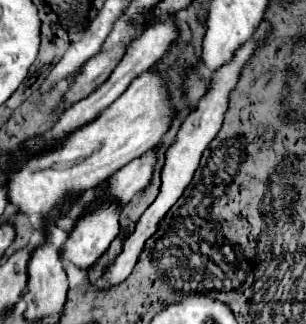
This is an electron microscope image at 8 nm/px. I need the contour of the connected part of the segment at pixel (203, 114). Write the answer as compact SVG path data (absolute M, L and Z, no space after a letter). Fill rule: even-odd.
M262 21L262 23L260 23L260 29L256 29L256 33L252 35L252 41L248 41L248 45L240 47L238 53L236 53L236 57L234 57L228 65L220 67L220 69L214 73L214 83L212 83L212 87L210 87L210 93L206 93L206 97L204 97L204 101L200 101L198 109L192 111L192 113L184 119L184 123L182 123L182 127L180 127L180 131L178 131L178 135L176 135L176 141L174 141L174 143L168 147L168 151L166 151L166 161L164 161L164 167L162 167L162 187L160 187L160 193L158 193L156 201L144 211L144 215L140 217L140 221L136 223L134 233L130 233L130 235L124 239L124 243L122 243L122 253L120 253L118 257L114 257L114 261L112 261L110 267L106 269L106 273L104 273L106 285L104 285L104 287L120 285L120 283L124 281L124 277L128 277L128 275L132 273L132 269L134 269L134 265L136 265L136 261L138 261L138 255L140 255L142 249L144 249L146 239L158 229L158 221L168 213L168 209L180 199L180 195L184 193L184 189L190 185L190 181L192 181L192 177L194 177L194 171L196 171L196 167L198 167L198 163L200 163L202 151L210 145L210 141L216 137L216 133L218 133L220 127L222 127L222 119L224 119L226 105L228 105L228 95L230 95L230 91L234 89L234 85L236 85L236 81L238 81L240 65L242 65L244 61L248 61L248 57L252 57L252 49L256 49L256 45L262 41L262 37L266 37L266 33L270 33L270 25L268 25L266 21Z

